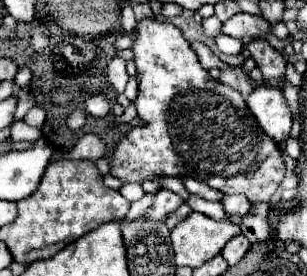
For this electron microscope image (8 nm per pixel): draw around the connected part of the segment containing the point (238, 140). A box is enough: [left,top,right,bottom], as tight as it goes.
[109,19,285,203]

